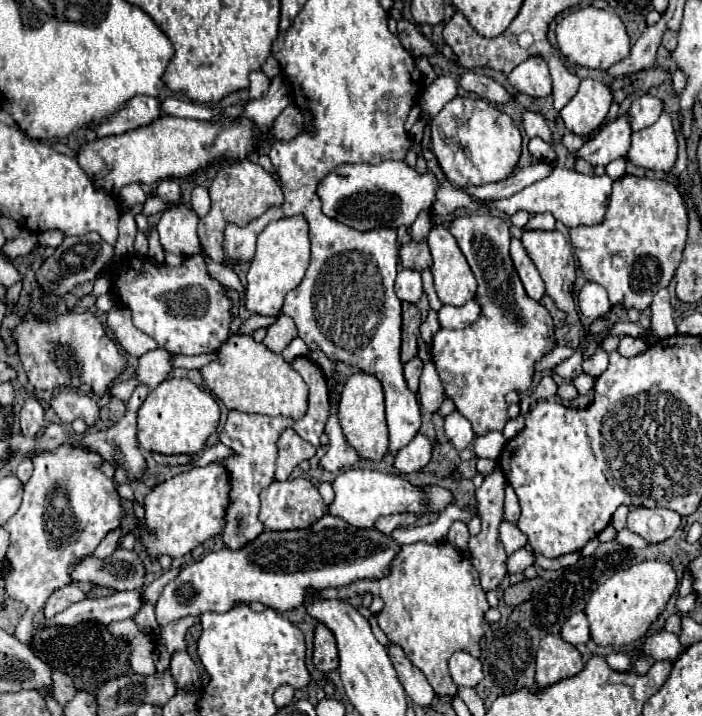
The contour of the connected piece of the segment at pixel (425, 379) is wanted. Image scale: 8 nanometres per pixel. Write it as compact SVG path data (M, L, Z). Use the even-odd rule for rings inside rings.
M426 363L424 371L422 371L422 379L420 379L420 403L422 407L428 407L430 413L436 413L444 401L444 387L442 387L442 379L434 367L434 363Z

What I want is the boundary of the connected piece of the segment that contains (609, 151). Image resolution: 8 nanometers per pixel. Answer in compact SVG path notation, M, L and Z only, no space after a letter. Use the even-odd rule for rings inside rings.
M622 115L620 119L602 127L594 137L584 141L584 145L574 151L574 157L588 161L590 165L606 167L610 161L624 157L630 149L630 125L628 117Z

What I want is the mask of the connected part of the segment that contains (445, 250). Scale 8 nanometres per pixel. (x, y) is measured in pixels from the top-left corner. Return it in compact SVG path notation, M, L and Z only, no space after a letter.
M434 225L428 241L434 257L432 275L438 299L444 305L464 305L474 299L476 277L472 275L468 261L464 259L450 231L442 225Z

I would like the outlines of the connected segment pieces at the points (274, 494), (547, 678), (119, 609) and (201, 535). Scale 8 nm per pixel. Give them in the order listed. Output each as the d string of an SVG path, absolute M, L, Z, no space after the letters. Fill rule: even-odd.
M304 477L300 479L288 479L288 481L272 481L262 493L260 493L260 521L270 531L286 531L286 529L306 529L312 523L316 523L324 515L324 501L318 493L318 489Z
M546 635L536 653L536 685L546 689L562 679L582 671L582 657L574 645L568 645L560 635Z
M122 591L114 593L110 597L102 599L84 599L62 613L54 615L52 619L42 619L40 627L52 627L52 625L62 625L62 627L74 627L84 621L96 621L96 623L110 623L110 621L122 621L130 619L138 613L142 607L142 599L138 591Z
M220 463L196 467L174 475L172 479L156 485L144 497L144 525L138 523L138 539L150 559L162 555L184 557L196 545L218 535L224 525L224 509L228 505L228 475Z

